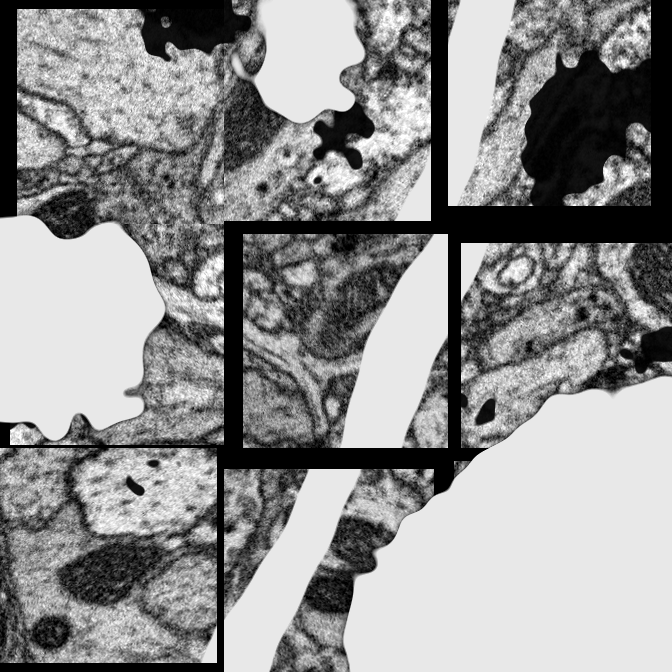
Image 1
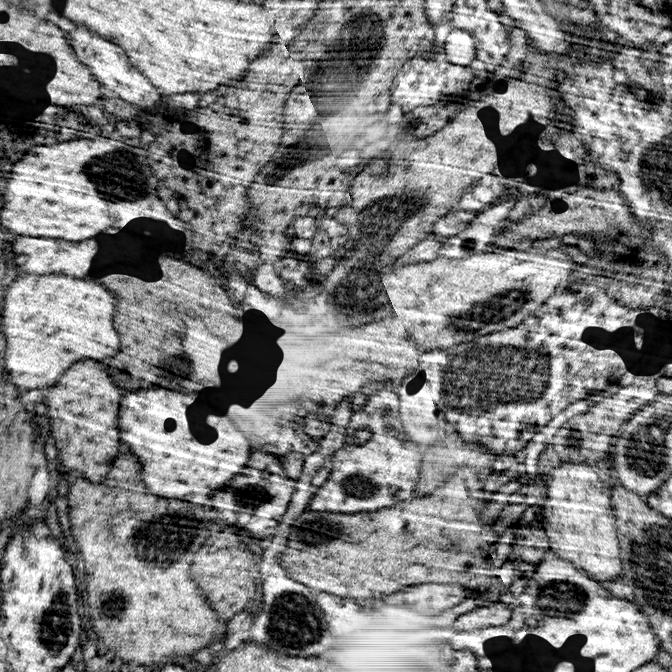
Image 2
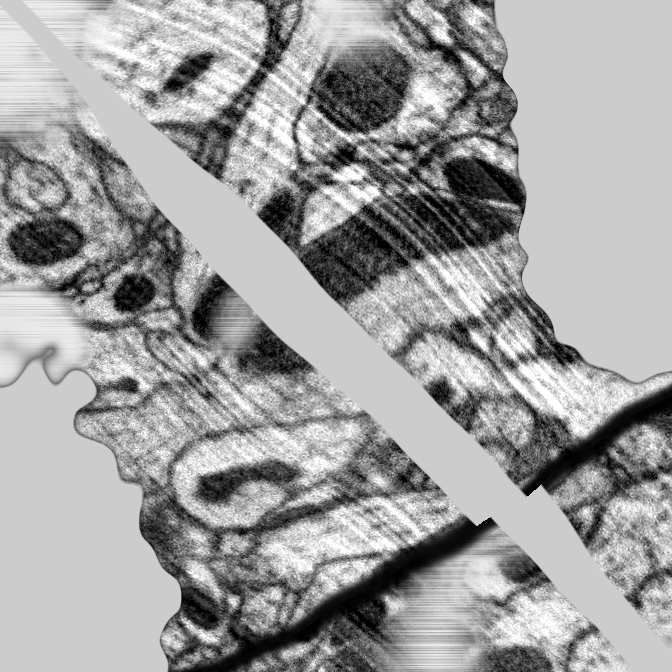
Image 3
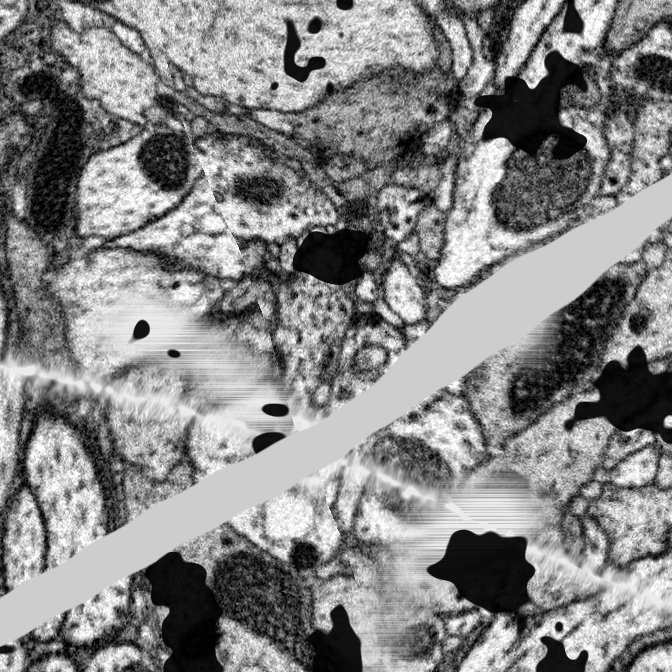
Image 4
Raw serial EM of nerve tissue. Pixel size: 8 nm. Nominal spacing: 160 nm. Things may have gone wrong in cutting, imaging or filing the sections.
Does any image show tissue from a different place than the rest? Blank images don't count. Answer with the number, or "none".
3

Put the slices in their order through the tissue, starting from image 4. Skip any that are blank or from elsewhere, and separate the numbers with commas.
4, 1, 2

